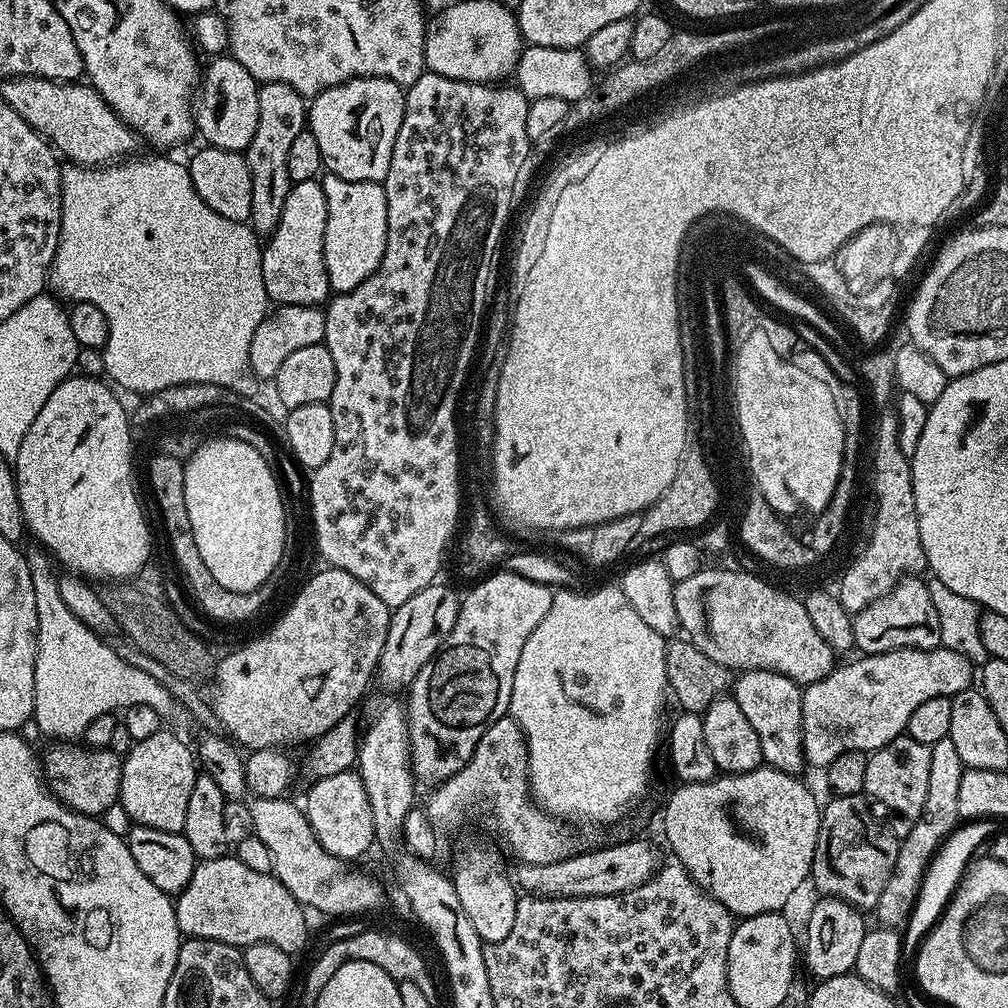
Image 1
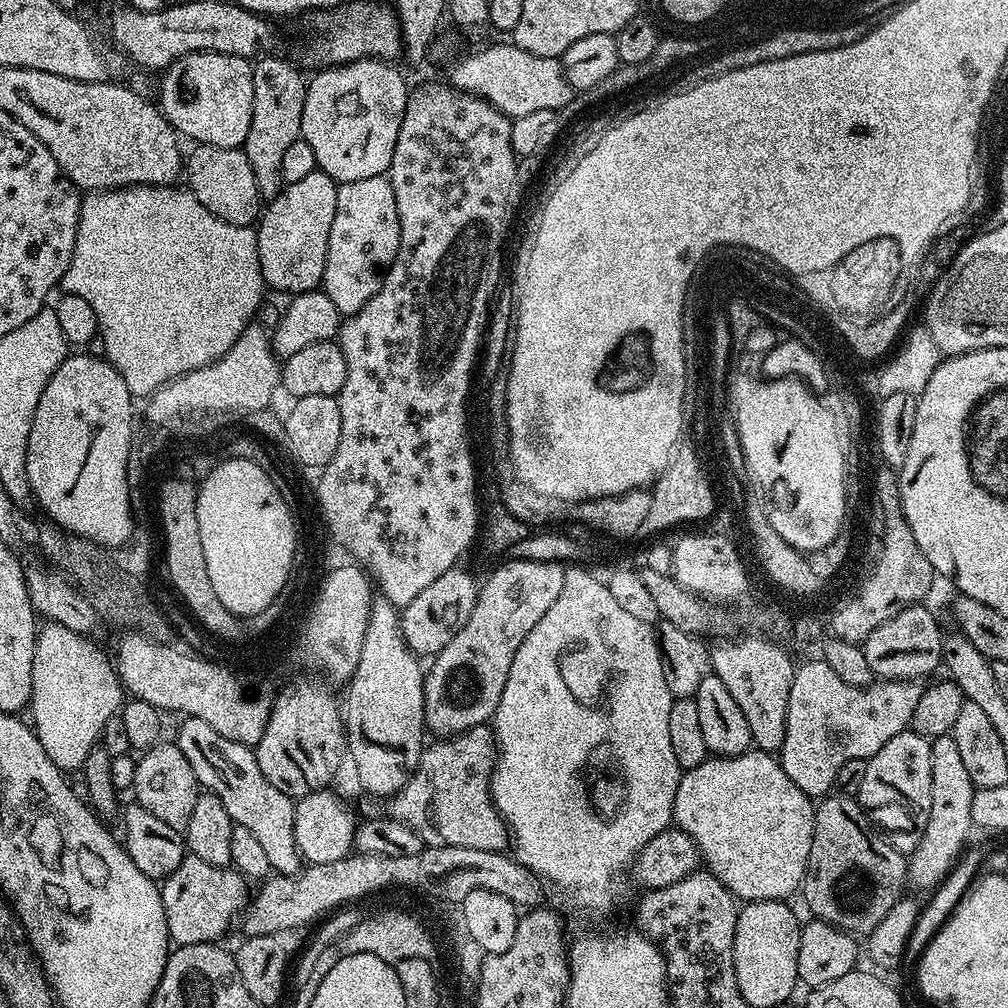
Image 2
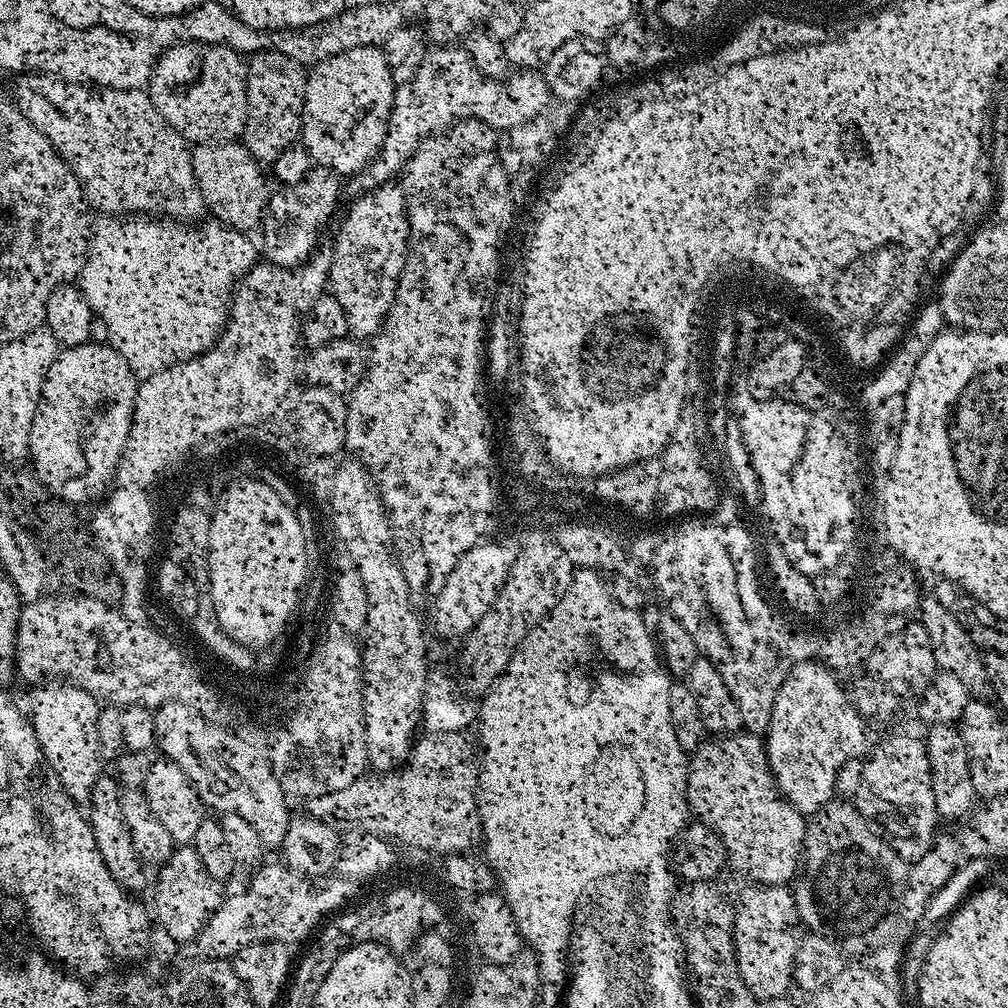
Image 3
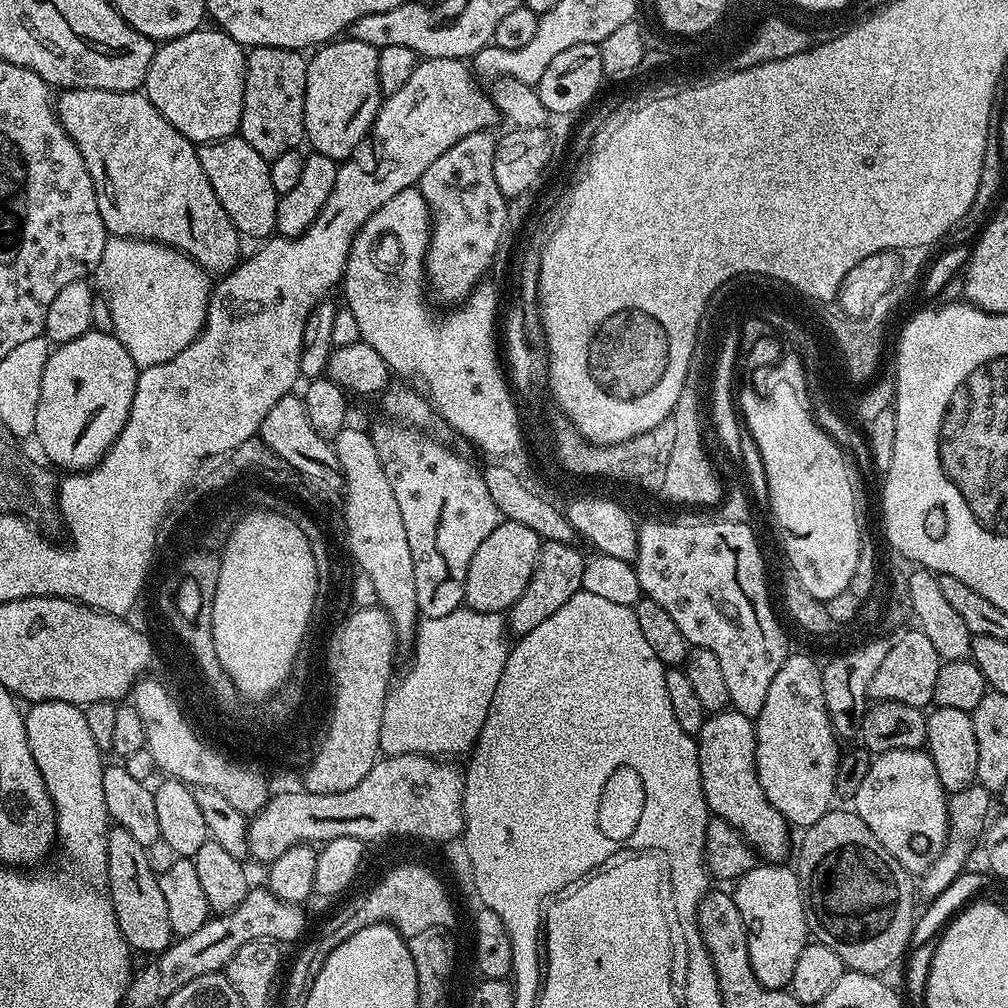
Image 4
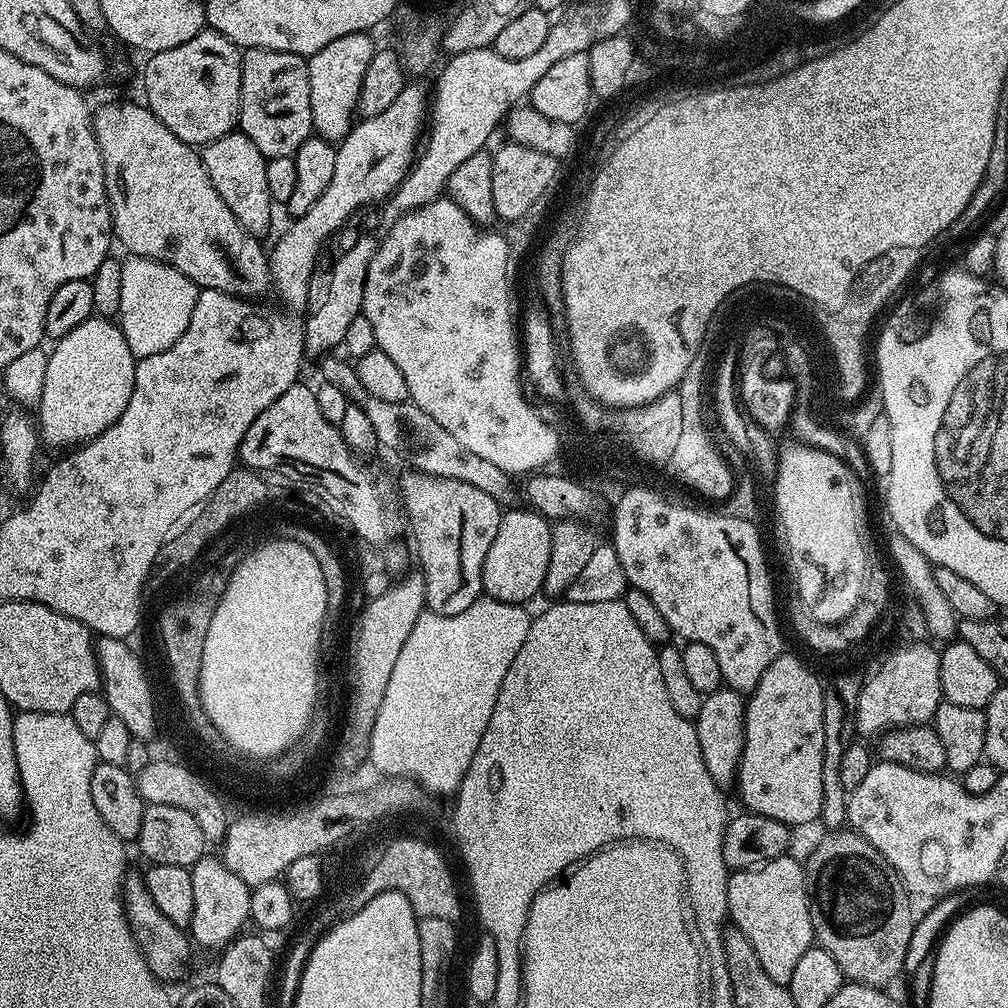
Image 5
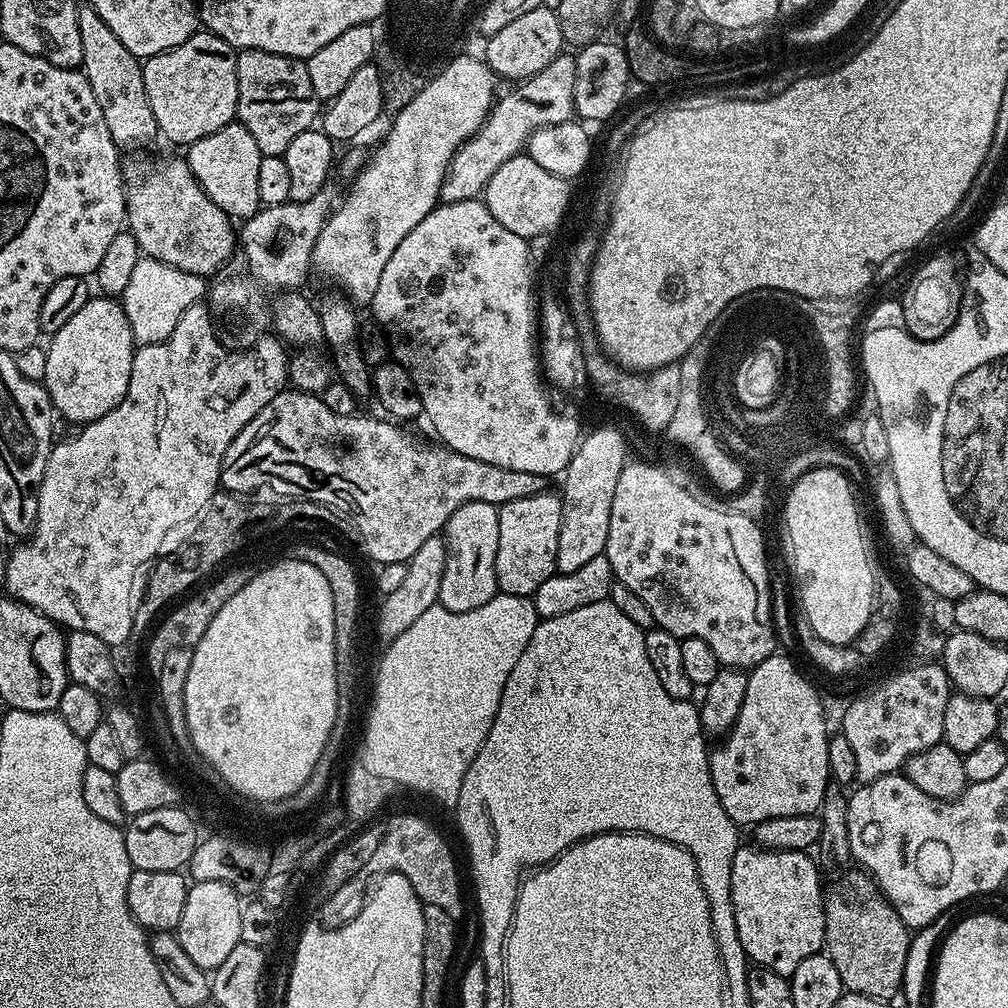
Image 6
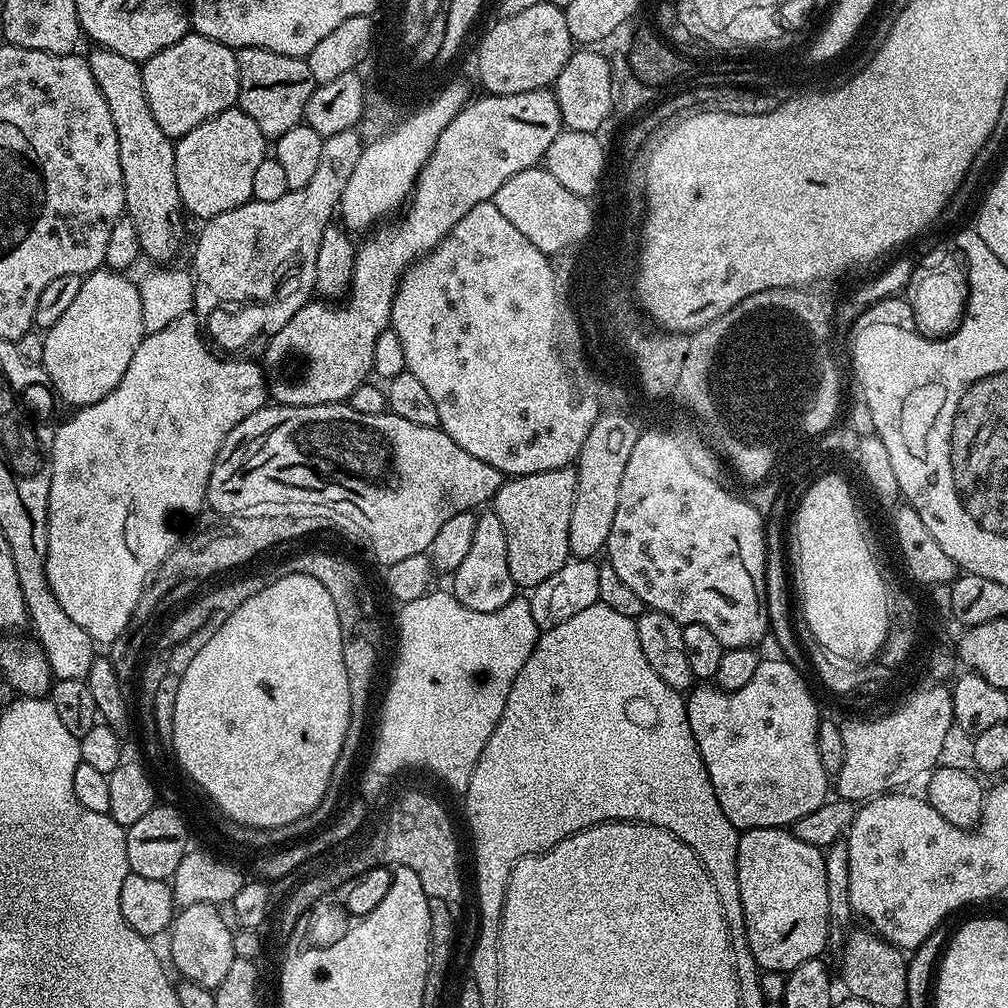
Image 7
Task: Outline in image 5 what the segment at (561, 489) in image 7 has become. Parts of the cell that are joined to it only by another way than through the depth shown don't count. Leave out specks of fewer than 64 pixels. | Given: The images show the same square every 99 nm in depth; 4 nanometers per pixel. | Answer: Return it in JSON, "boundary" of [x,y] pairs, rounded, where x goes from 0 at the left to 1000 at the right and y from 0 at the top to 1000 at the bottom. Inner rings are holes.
{"boundary":[[[523,502],[511,504],[497,511],[494,530],[490,530],[482,558],[478,558],[479,590],[485,595],[523,600],[524,595],[537,590],[540,582],[542,562],[546,562],[548,520]]]}

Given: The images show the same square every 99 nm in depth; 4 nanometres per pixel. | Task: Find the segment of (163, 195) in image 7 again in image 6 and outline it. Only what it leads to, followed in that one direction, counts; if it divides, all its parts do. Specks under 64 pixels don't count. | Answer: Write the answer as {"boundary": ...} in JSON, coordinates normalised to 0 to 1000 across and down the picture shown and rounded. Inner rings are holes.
{"boundary":[[[86,2],[75,9],[77,18],[77,38],[81,38],[81,70],[89,81],[89,89],[93,89],[93,97],[97,97],[97,105],[101,105],[101,117],[105,117],[105,125],[109,125],[109,133],[115,146],[126,149],[130,143],[147,143],[156,138],[157,128],[153,109],[149,109],[149,97],[145,97],[145,81],[140,61],[121,42],[117,42],[113,30],[97,18],[97,14]]]}

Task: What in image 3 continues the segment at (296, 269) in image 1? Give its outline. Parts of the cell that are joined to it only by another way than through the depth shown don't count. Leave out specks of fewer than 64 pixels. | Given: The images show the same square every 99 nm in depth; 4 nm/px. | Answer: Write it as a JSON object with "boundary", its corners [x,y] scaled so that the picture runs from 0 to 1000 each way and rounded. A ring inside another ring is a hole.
{"boundary":[[[311,165],[304,173],[304,177],[300,177],[300,181],[275,186],[267,193],[266,207],[262,210],[260,223],[260,231],[262,230],[262,246],[260,242],[260,250],[261,253],[262,250],[266,253],[263,254],[265,261],[275,262],[281,266],[291,266],[305,259],[306,255],[313,249],[318,241],[317,229],[320,228],[321,221],[333,210],[333,201],[337,198],[337,187],[339,190],[338,176],[334,175],[332,171],[328,171],[326,167]]]}

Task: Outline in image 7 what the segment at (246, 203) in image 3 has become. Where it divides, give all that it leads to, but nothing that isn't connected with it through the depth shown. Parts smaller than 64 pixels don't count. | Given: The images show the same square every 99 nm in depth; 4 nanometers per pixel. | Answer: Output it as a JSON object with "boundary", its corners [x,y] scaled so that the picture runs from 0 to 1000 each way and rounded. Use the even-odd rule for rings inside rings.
{"boundary":[[[236,105],[218,111],[178,136],[174,140],[173,173],[177,177],[182,209],[199,214],[199,219],[205,220],[211,214],[246,201],[252,188],[252,172],[264,157],[262,143],[264,136],[256,129],[252,117]]]}

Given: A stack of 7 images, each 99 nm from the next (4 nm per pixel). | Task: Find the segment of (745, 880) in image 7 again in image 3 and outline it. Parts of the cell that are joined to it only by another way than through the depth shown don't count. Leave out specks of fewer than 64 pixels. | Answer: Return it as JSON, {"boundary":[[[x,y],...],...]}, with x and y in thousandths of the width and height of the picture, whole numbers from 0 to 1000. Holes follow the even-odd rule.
{"boundary":[[[747,876],[729,894],[730,910],[728,911],[728,942],[736,974],[753,992],[772,992],[783,987],[782,979],[787,979],[786,963],[796,932],[794,925],[794,905],[790,902],[790,893],[786,890],[785,880],[777,877]]]}

